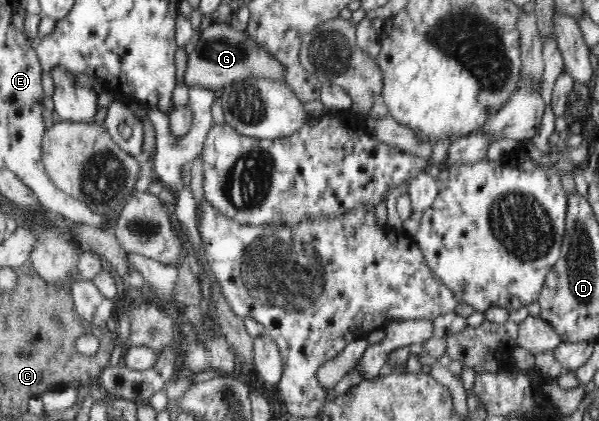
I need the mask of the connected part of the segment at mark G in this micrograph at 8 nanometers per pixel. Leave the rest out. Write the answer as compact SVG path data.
M207 21L201 29L200 39L187 57L183 82L190 89L200 86L215 92L238 79L264 77L284 80L285 78L285 68L263 48L259 48L246 31L234 29L229 21L224 23Z

